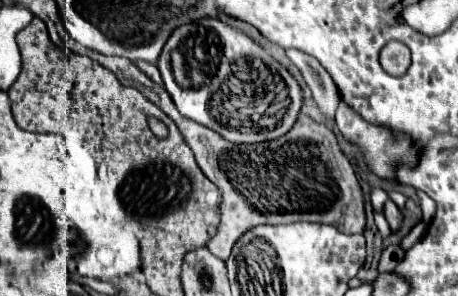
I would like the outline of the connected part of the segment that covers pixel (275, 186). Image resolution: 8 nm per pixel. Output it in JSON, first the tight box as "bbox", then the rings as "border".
{"bbox":[72,44,366,260],"border":[[[72,44],[72,50],[112,70],[114,76],[124,86],[134,86],[136,90],[140,90],[150,102],[154,102],[164,114],[168,114],[176,122],[186,144],[192,148],[200,170],[222,190],[220,204],[222,220],[218,226],[218,234],[208,242],[208,250],[214,256],[228,260],[238,236],[260,224],[320,222],[336,226],[338,218],[338,228],[346,230],[344,224],[346,200],[356,200],[356,210],[352,212],[356,214],[356,230],[352,234],[364,232],[366,214],[360,182],[348,158],[342,154],[334,132],[328,130],[324,124],[318,124],[306,114],[300,114],[294,128],[278,140],[262,144],[232,144],[218,136],[214,130],[192,120],[186,120],[186,116],[182,116],[174,108],[170,94],[162,86],[154,84],[144,72],[140,72],[140,68],[134,62],[128,62],[126,58],[118,56],[102,56],[80,44]]]}

